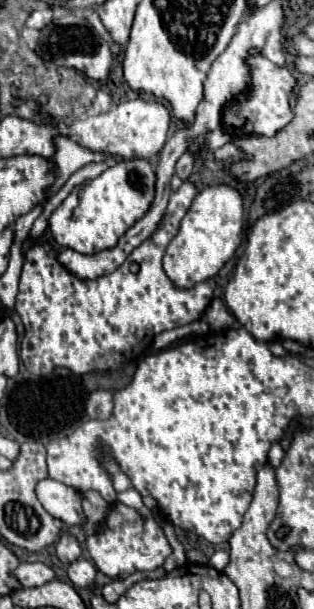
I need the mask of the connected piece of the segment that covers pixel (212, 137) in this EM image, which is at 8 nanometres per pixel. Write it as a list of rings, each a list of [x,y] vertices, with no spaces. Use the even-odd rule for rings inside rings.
[[[217,128],[217,130],[213,130],[211,134],[207,134],[207,144],[209,144],[209,148],[219,148],[219,146],[223,146],[225,142],[229,142],[229,136],[223,132],[223,128]]]

